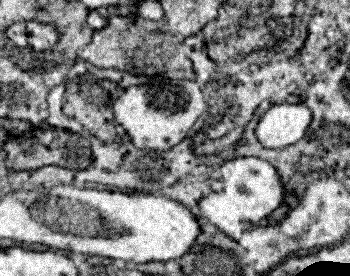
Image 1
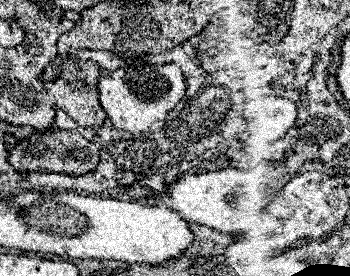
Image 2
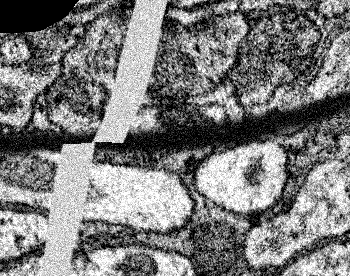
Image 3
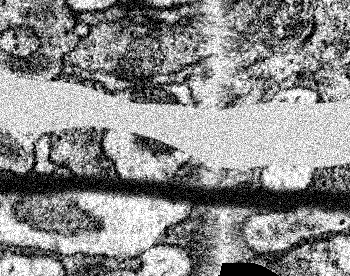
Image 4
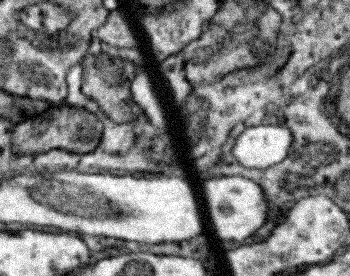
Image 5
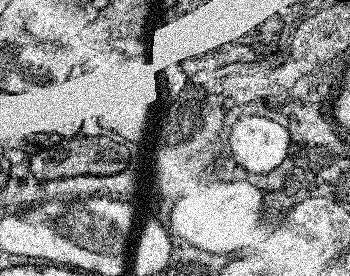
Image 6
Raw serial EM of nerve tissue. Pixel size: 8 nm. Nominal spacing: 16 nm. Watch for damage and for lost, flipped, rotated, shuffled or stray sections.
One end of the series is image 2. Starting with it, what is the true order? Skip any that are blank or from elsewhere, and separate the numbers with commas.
2, 3, 6, 4, 5, 1

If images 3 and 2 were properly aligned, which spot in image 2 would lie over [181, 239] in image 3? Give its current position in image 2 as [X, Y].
[178, 269]

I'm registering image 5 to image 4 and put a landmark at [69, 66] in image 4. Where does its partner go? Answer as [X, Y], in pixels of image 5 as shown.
[97, 43]

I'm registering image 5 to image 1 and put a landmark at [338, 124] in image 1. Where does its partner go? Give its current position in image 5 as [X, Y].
[324, 143]

